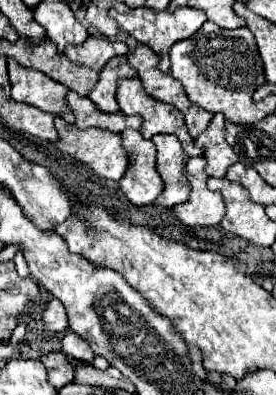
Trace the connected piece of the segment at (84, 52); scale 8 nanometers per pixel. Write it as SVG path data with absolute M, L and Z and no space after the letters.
M89 35L85 43L79 43L75 47L65 47L63 53L67 59L73 59L75 63L81 63L95 71L101 71L103 65L111 57L127 55L129 47L127 47L127 43L121 43L121 41L107 41L103 37Z

